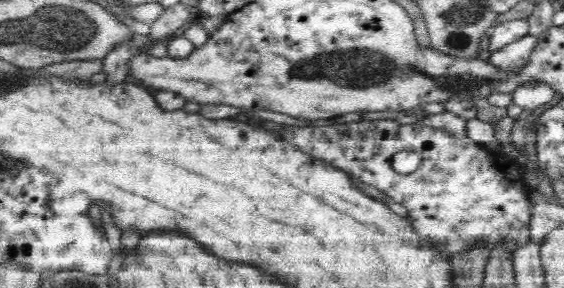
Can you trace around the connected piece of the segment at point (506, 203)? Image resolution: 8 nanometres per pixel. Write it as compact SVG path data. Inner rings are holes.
M394 120L360 121L337 124L331 127L298 128L286 126L280 137L296 144L304 152L324 160L333 167L352 173L360 181L375 187L392 197L408 210L407 222L415 234L422 238L426 249L438 252L446 259L463 259L463 254L475 249L484 249L492 254L502 251L510 260L516 252L531 242L530 221L532 218L532 182L522 172L517 160L500 152L492 153L478 146L470 138L456 139L454 136L415 123L398 124ZM404 150L422 154L420 168L415 173L399 174L392 168L392 156Z

